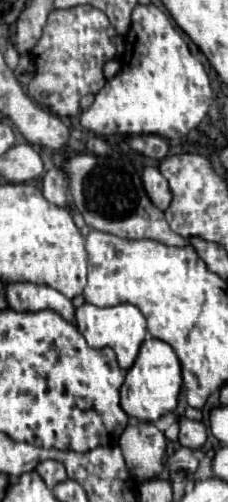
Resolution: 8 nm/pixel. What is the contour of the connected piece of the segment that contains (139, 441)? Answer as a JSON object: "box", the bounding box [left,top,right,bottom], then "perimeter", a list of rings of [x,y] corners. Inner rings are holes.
{"box":[117,422,167,482],"perimeter":[[[133,422],[119,436],[117,446],[123,452],[129,474],[137,482],[147,482],[165,470],[167,440],[153,422]]]}

